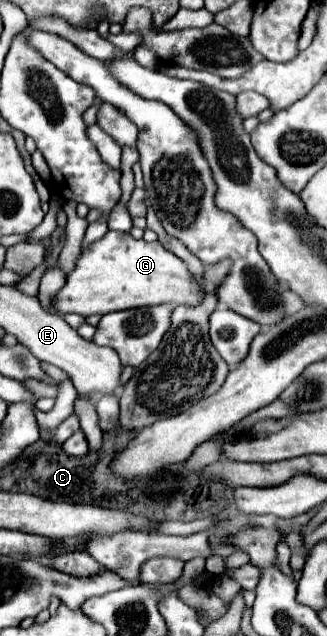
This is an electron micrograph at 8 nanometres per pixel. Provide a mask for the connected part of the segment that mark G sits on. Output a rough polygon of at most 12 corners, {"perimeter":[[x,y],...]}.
{"perimeter":[[109,231],[55,299],[83,317],[199,305],[231,261],[197,281],[159,241]]}

